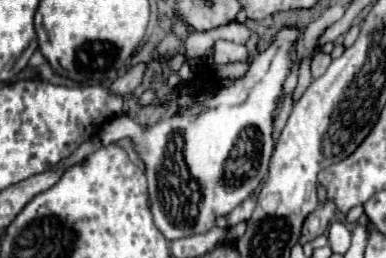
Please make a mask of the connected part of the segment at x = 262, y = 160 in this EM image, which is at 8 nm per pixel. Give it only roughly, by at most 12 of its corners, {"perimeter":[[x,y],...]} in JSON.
{"perimeter":[[300,32],[146,128],[126,114],[154,224],[208,232],[268,174]]}

